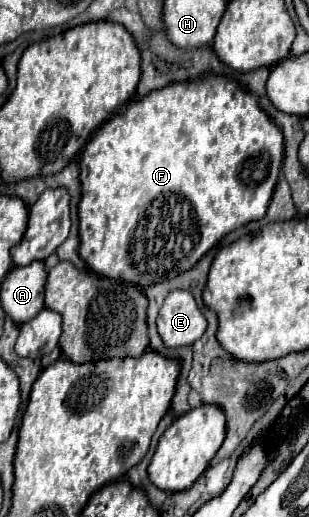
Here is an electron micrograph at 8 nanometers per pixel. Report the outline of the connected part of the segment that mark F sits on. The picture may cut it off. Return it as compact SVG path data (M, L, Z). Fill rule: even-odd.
M205 76L191 82L169 84L161 90L147 94L145 98L127 104L121 108L111 120L101 124L99 132L91 136L81 152L79 162L79 180L81 180L81 202L79 202L79 256L87 262L87 266L101 276L125 280L139 288L149 288L163 280L171 280L181 272L187 272L197 264L197 260L211 250L225 234L233 232L235 228L261 220L265 216L267 204L271 200L277 174L283 162L283 134L279 126L259 108L259 102L251 92L239 86L235 80L227 80L223 76Z

